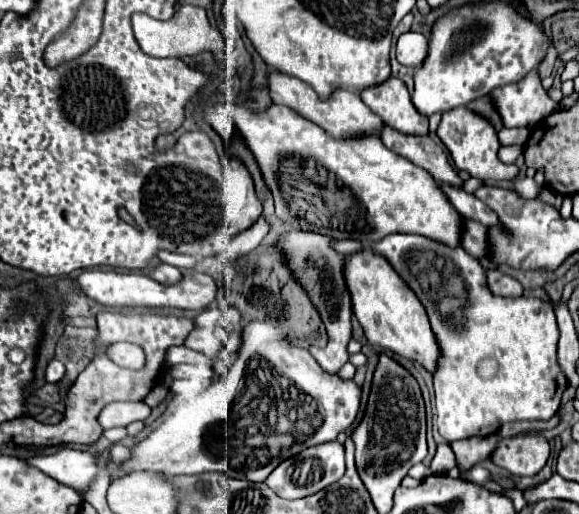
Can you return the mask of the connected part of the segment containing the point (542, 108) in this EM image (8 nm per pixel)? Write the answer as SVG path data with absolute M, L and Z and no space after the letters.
M529 72L521 82L507 84L491 92L495 106L507 128L531 126L547 118L551 112L559 110L559 104L553 102L541 86L541 80L535 72Z

